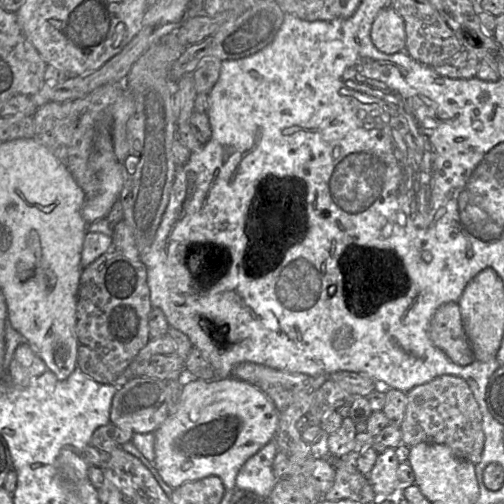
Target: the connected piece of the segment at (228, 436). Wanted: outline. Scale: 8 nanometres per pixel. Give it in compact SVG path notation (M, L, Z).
M183 374L177 381L182 385L180 400L177 410L154 432L153 465L163 481L173 489L189 481L217 476L223 481L226 491L236 490L236 477L241 467L276 435L279 416L274 403L260 388L236 378L201 380Z

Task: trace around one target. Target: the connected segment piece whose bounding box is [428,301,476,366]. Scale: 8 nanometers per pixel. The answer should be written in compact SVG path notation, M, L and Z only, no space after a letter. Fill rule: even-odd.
M458 301L444 303L436 310L428 334L432 343L455 364L466 366L476 360L465 333Z

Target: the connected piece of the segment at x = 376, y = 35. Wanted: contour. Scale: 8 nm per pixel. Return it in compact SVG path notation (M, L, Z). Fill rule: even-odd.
M391 7L382 8L371 27L371 41L384 54L405 50L406 33L402 17Z

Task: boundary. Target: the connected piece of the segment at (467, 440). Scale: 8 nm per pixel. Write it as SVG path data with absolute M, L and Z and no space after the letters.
M443 375L406 394L406 413L400 427L402 444L408 447L418 443L442 444L450 447L459 458L474 465L479 463L485 443L483 418L465 380Z

